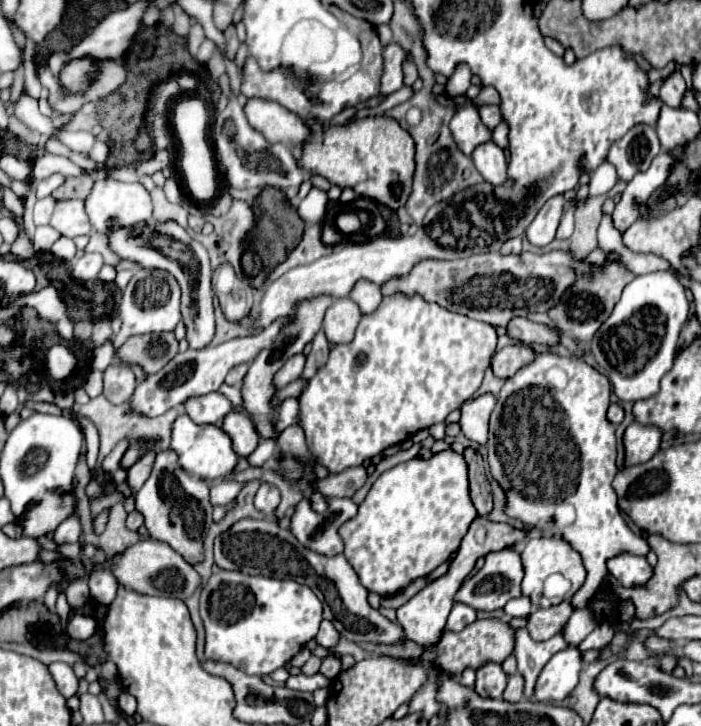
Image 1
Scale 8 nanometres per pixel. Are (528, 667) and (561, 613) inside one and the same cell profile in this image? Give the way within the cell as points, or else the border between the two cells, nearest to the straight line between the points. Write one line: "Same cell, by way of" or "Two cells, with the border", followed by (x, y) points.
Two cells, with the border (526, 628), (529, 632), (529, 635), (535, 641), (538, 642), (548, 641), (551, 637), (554, 637), (555, 635), (562, 633)

